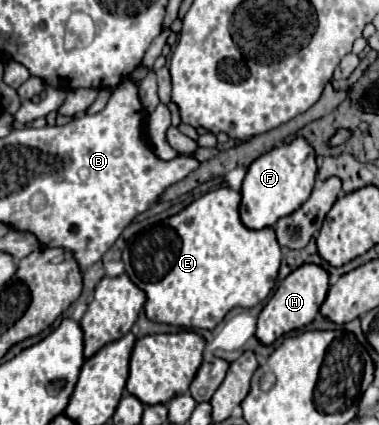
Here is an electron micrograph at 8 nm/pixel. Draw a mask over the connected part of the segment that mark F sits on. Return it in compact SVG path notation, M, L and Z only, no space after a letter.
M302 137L258 157L248 167L248 173L240 189L242 223L254 231L272 227L280 217L290 215L310 197L314 181L316 181L316 155L314 155L314 149Z

